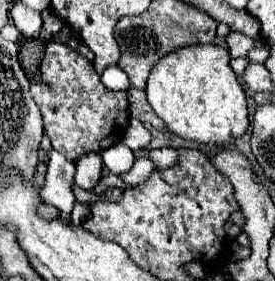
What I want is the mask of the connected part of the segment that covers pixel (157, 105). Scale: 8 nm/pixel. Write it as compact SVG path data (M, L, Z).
M193 45L171 51L149 73L147 103L167 129L203 145L231 145L247 133L247 97L229 67L231 55L219 45Z

